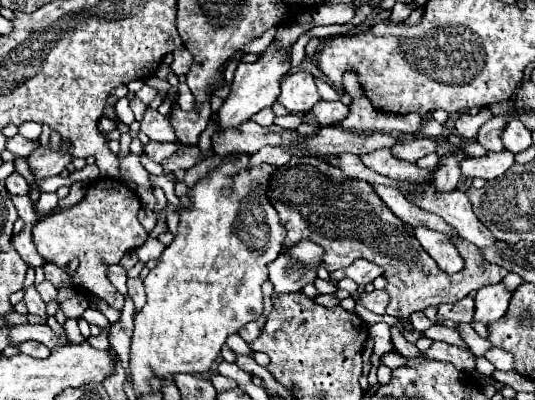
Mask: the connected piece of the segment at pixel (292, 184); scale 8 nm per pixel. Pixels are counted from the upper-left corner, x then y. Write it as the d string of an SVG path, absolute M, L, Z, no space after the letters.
M297 157L297 165L287 163L283 167L277 167L275 173L269 179L269 201L273 203L275 211L279 213L281 225L287 229L287 237L283 241L283 249L295 247L301 239L309 239L317 245L321 245L325 249L323 261L327 263L329 271L335 271L349 267L353 263L353 259L367 259L377 263L379 267L383 267L383 275L387 279L387 287L385 291L389 293L389 307L387 307L387 315L393 317L409 317L413 311L421 311L429 305L441 305L441 303L455 303L459 299L463 299L465 295L469 295L471 291L477 291L485 285L495 285L499 283L507 271L499 265L491 265L485 261L483 253L480 249L465 241L465 239L457 237L453 243L459 251L460 255L465 259L465 267L455 273L455 275L445 275L435 263L433 259L425 253L425 249L417 243L417 239L413 237L413 227L403 223L401 219L397 219L387 205L373 193L373 189L369 187L369 183L365 183L363 179L345 179L345 175L341 175L339 167L333 167L331 163L325 163L325 159L317 159L317 157Z

